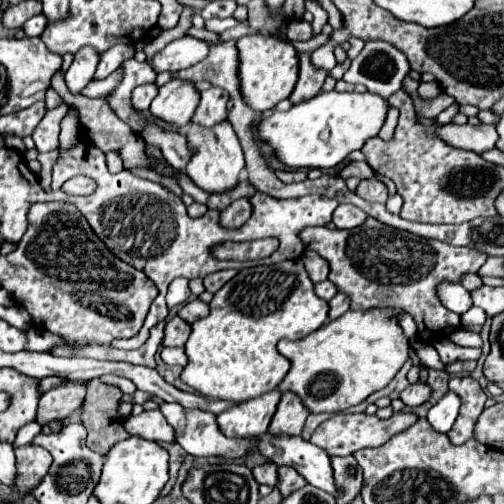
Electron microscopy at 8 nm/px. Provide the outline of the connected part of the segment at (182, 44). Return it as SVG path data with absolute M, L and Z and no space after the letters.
M181 37L171 41L163 51L159 51L155 57L147 59L147 63L157 71L169 71L169 73L177 73L181 69L191 67L193 63L199 63L201 59L205 59L209 51L209 45L201 39L193 39L193 37Z

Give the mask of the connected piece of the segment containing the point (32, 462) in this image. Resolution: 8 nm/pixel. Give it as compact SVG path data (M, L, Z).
M23 445L15 449L15 457L17 457L15 491L19 495L31 495L33 487L37 487L37 483L41 483L41 479L45 477L51 465L51 455L43 447Z

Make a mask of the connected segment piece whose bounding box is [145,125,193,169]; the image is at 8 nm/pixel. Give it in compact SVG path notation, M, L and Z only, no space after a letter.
M149 125L149 129L145 131L145 141L151 143L151 145L157 145L163 151L167 163L175 169L187 167L187 163L193 155L193 149L189 147L185 135L167 133L167 131L161 131L155 125Z

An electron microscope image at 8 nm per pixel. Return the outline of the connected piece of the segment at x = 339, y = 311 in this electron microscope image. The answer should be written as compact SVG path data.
M337 293L337 295L329 301L329 319L341 317L347 309L349 309L349 297L347 297L345 293Z

